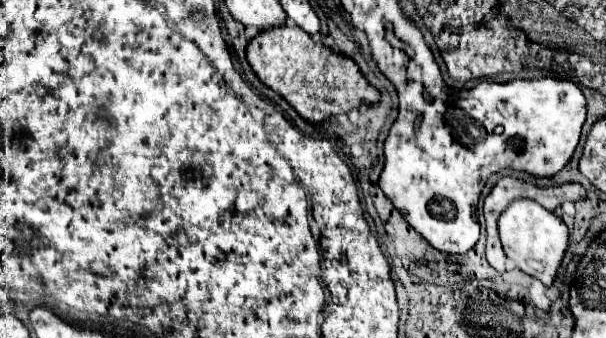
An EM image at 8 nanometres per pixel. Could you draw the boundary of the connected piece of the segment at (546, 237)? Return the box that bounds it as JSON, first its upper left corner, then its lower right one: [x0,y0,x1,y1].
[498,199,570,287]

